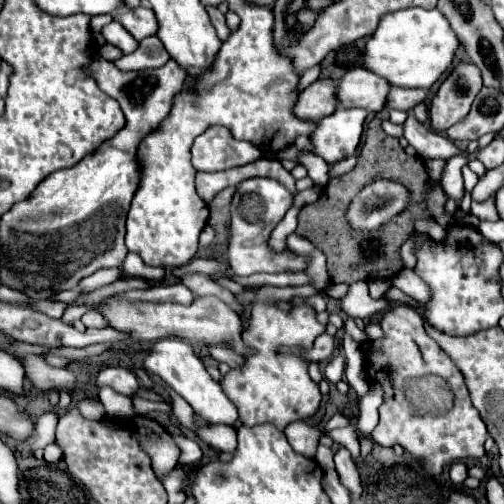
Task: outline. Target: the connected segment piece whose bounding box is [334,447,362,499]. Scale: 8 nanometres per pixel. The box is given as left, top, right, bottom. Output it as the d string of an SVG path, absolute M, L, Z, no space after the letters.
M338 447L338 451L334 453L334 463L340 475L340 481L350 489L350 493L354 493L354 499L358 499L362 493L362 485L360 485L358 469L350 457L350 451L346 447Z

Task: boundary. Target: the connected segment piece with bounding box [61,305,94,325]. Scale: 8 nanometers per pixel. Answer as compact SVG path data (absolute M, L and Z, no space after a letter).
M74 305L74 307L70 307L70 309L66 309L66 313L62 316L62 321L64 323L68 323L68 325L72 325L72 321L74 319L80 319L82 317L82 313L86 311L86 309L90 309L90 307L94 307L94 305Z

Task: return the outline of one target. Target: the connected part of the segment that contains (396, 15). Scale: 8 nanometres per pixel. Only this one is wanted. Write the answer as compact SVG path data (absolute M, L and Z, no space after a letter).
M402 9L386 13L366 43L364 69L384 77L394 87L432 87L452 65L458 39L438 9Z

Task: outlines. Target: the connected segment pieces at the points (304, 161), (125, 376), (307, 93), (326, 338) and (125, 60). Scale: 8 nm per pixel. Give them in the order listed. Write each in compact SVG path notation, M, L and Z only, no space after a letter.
M300 151L298 163L308 169L308 175L312 177L312 181L314 181L316 187L322 189L328 183L328 171L330 171L330 167L328 167L328 163L324 163L322 157L318 157L314 153L308 153L308 151Z
M112 367L112 369L102 369L96 375L96 387L110 387L116 393L122 393L126 397L136 397L136 393L140 391L138 379L134 372L126 367Z
M320 79L298 95L298 101L294 105L294 115L302 121L318 123L320 119L334 113L336 103L338 101L334 101L334 81Z
M322 333L322 335L316 339L314 347L312 347L308 353L304 353L304 357L306 357L308 361L320 361L320 363L324 363L324 361L328 361L328 357L332 355L332 351L334 351L334 337Z
M156 35L142 39L136 53L130 57L122 57L118 61L114 61L116 65L122 67L122 71L138 71L138 69L150 69L150 67L162 67L166 61L170 59L170 55L164 51L162 41L158 41Z

